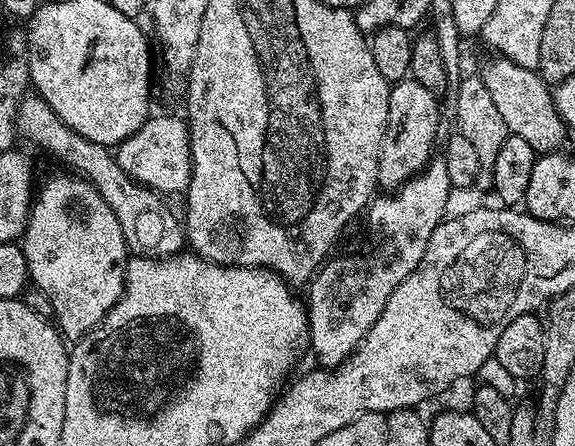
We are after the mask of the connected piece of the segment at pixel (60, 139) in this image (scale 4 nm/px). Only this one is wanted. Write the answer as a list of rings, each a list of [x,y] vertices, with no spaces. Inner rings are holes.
[[[27,95],[20,101],[17,133],[22,140],[24,137],[25,140],[32,141],[39,148],[52,153],[63,164],[60,166],[74,171],[91,183],[117,215],[122,237],[132,254],[142,257],[169,257],[175,256],[184,248],[184,226],[180,218],[178,221],[176,215],[165,205],[166,200],[154,190],[147,189],[124,175],[108,146],[93,143],[92,140],[77,135],[77,131],[69,128],[57,115],[57,111],[53,111],[53,107],[45,103],[43,97]]]

